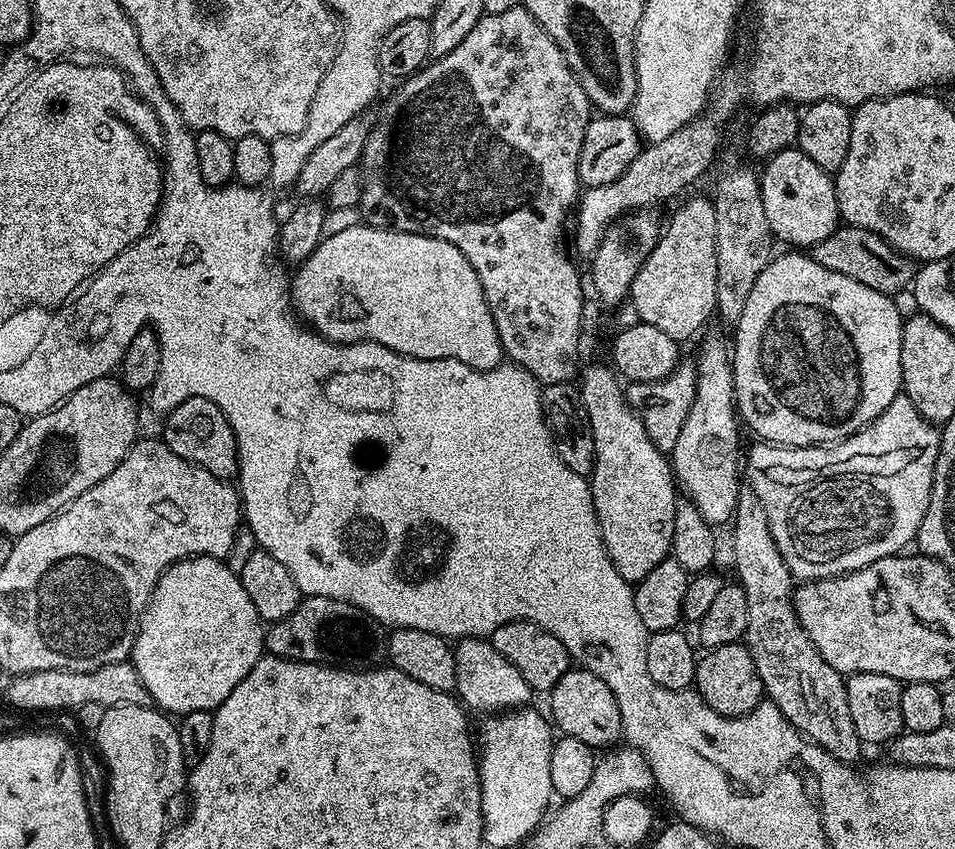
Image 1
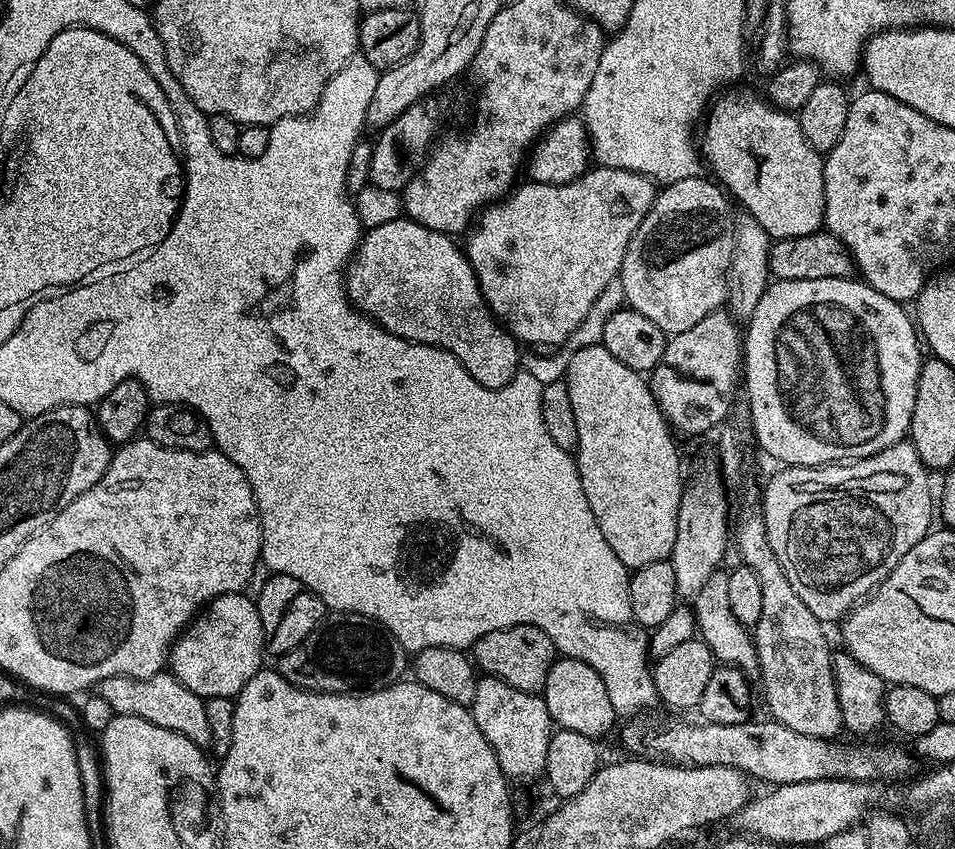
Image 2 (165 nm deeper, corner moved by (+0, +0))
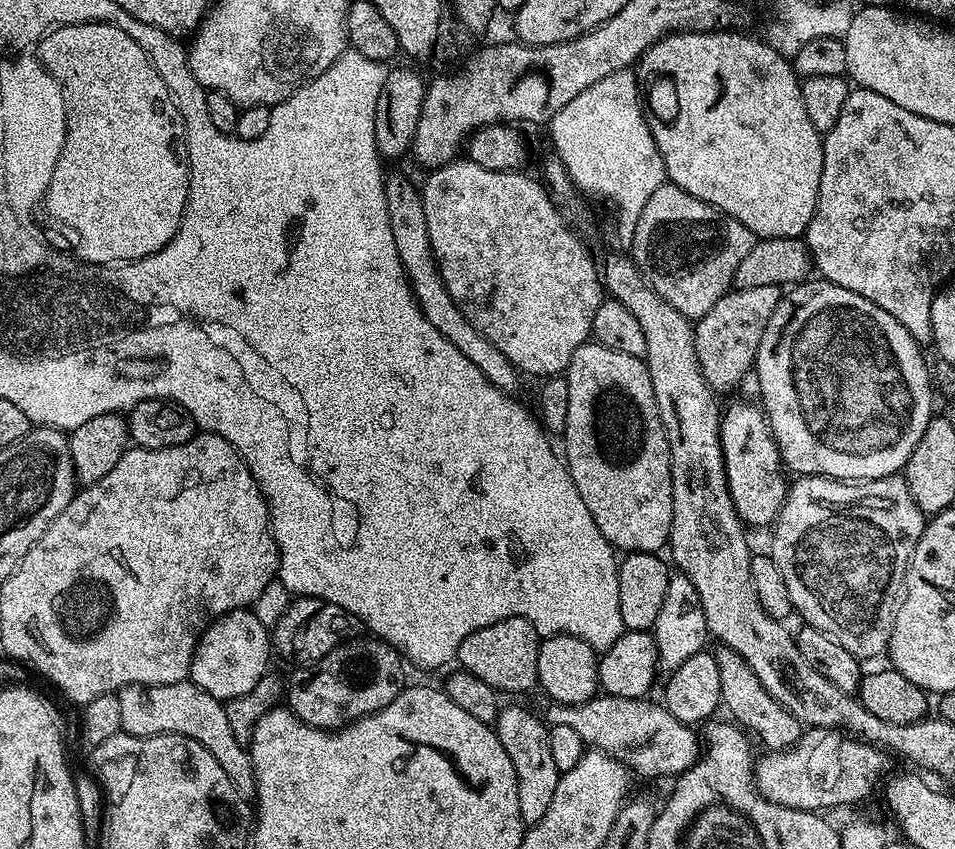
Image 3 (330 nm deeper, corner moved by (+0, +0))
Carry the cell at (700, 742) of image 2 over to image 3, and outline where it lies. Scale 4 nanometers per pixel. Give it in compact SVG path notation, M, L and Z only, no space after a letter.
M598 694L592 700L587 700L581 704L558 704L553 703L549 710L546 720L549 725L561 724L562 726L571 726L578 738L589 749L604 752L607 756L613 756L619 764L624 765L629 773L640 776L672 776L679 777L680 773L687 770L692 764L695 764L702 752L702 744L689 725L678 722L674 714L670 714L663 703L652 701L652 698L622 698L621 696L609 696L607 694Z

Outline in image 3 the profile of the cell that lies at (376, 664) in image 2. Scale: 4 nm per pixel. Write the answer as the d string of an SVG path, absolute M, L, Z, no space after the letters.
M371 634L363 635L356 636L353 640L341 639L340 643L330 648L321 660L291 669L292 677L287 677L286 680L286 704L299 720L315 728L345 728L353 720L361 720L364 716L390 706L390 702L394 702L394 698L398 698L398 694L404 691L406 664L400 653L385 640Z

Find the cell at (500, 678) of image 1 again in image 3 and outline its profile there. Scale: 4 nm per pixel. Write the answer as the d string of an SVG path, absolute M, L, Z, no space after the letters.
M512 704L509 708L508 705L501 707L494 725L497 738L506 754L510 754L510 762L514 762L514 774L518 778L518 810L528 826L538 823L542 814L546 814L550 798L554 798L554 786L558 786L562 775L554 766L554 758L550 758L549 725L541 717L540 720L530 709Z

